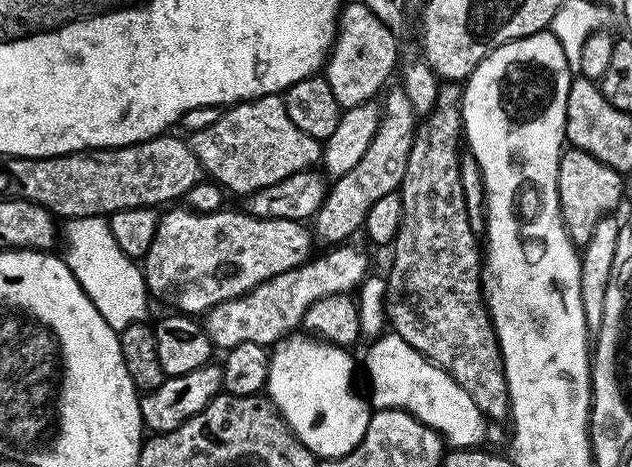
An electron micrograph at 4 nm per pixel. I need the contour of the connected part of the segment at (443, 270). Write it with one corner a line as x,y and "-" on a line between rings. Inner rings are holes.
444,83
439,86
436,105
423,118
422,124
417,128
416,138
412,140
412,150
410,159
406,163
406,175
402,175
402,183
398,190
400,202
402,203
402,219
400,220
400,230
396,232
396,240
390,246
392,252
392,270
386,273
387,285
385,287
384,311
387,313
387,324
391,332
397,333
410,347
418,350
422,356
427,357
442,371
446,371
478,403
485,418
489,422
500,421
509,416
508,411
508,388
506,387
506,375
504,374
504,360
500,354
500,344
496,341
496,333
492,330
492,320
488,318
488,306
484,304
484,290
482,288
482,249
476,241
478,235
471,230
470,219
467,218
466,199
463,198
462,183
460,182
460,160
462,156
462,122
460,119
459,104
462,100
462,89
456,83

